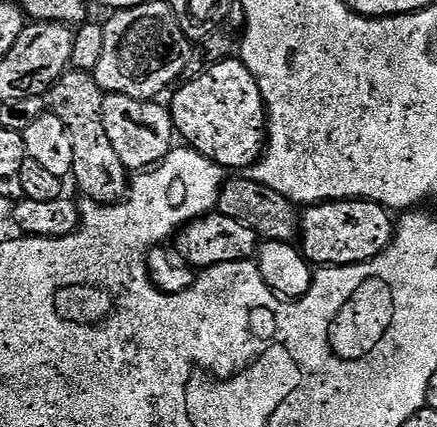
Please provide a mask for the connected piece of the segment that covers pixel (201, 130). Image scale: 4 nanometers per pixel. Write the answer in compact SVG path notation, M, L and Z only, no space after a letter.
M231 57L212 64L202 75L186 82L173 92L174 100L168 103L177 134L181 138L183 135L187 139L183 140L193 150L223 169L253 168L268 146L266 102L254 74L241 58Z

